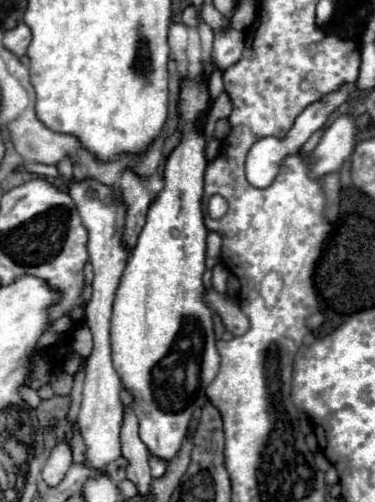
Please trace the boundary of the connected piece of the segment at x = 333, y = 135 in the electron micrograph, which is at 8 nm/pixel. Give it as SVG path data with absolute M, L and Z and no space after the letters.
M338 117L322 135L320 143L310 155L308 177L322 179L328 173L336 173L346 159L350 159L356 143L356 125L352 117Z

